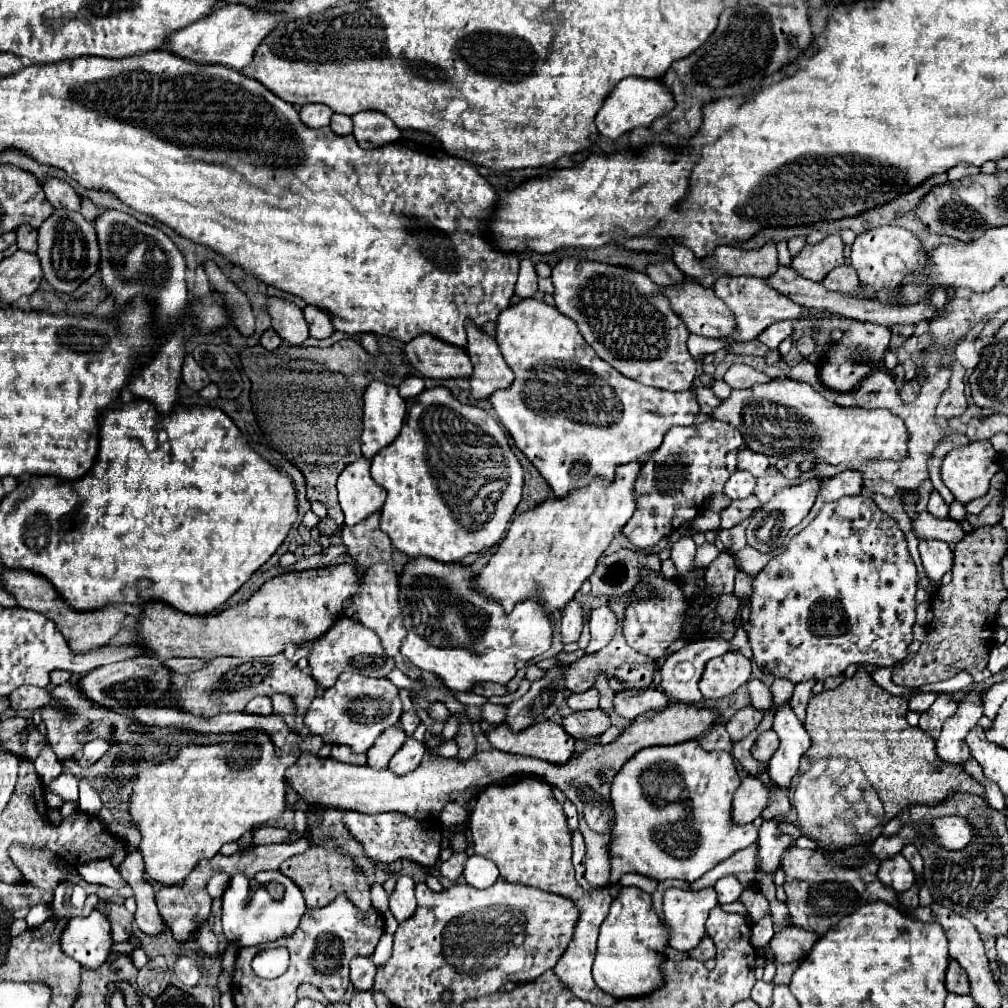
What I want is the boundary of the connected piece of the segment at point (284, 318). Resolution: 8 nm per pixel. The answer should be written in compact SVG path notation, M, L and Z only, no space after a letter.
M272 298L268 306L270 318L272 318L272 328L282 336L292 346L302 346L304 340L310 336L308 334L308 324L304 320L304 312L282 298Z

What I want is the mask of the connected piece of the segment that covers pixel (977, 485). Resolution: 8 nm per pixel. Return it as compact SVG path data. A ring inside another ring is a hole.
M978 440L978 442L970 442L962 448L952 450L950 454L946 454L944 464L942 464L942 480L960 504L968 504L980 496L986 496L986 492L990 488L990 480L1000 468L1002 468L1002 464L1000 464L998 452L992 448L990 440Z

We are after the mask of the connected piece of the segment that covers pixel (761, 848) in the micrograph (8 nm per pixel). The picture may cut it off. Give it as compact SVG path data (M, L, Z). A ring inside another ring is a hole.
M768 820L760 826L758 836L758 872L772 874L778 870L780 854L792 844L792 838L778 830L778 822Z

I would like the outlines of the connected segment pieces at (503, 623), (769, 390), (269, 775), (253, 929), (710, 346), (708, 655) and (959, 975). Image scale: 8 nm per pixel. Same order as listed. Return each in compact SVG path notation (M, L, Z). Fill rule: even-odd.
M416 558L400 576L400 606L408 630L408 636L402 642L402 654L420 670L436 674L452 692L470 692L482 682L508 684L516 676L516 662L540 656L552 644L550 616L540 610L536 600L530 598L528 602L520 602L510 614L504 616L496 602L474 594L472 580L474 576L468 568L460 564L442 564L430 558Z
M778 378L768 384L756 384L748 390L734 390L712 414L716 420L732 424L744 438L744 444L766 456L784 456L808 452L828 464L850 460L904 460L908 456L908 430L904 422L888 410L842 408L828 402L806 382Z
M240 732L228 744L184 746L170 762L150 766L134 780L134 792L128 804L130 820L140 830L138 850L144 856L144 870L150 880L160 884L182 882L204 858L214 858L222 844L236 842L244 832L258 828L266 820L278 818L286 810L284 772L298 756L276 756L270 736L264 732Z
M258 872L254 876L254 880L248 880L244 874L236 874L236 876L232 876L228 888L222 894L224 936L228 938L228 942L236 944L238 948L258 946L258 944L274 942L282 936L292 936L292 932L298 928L298 922L304 916L304 912L306 912L306 906L304 906L304 898L302 898L298 886L294 886L294 882L280 872ZM270 882L284 886L286 892L280 902L272 900L268 894L266 886ZM250 892L252 892L252 898L246 904L246 896L250 896Z
M690 334L688 338L688 350L694 360L700 360L706 354L714 354L720 348L724 348L724 340L714 340L714 338L700 338L698 334Z
M720 636L692 640L682 650L674 652L660 668L664 694L674 702L696 704L702 700L698 682L708 660L728 652L728 642Z
M950 962L950 966L948 966L948 972L946 972L946 988L952 994L970 994L968 976L964 974L964 970L960 968L958 962Z

